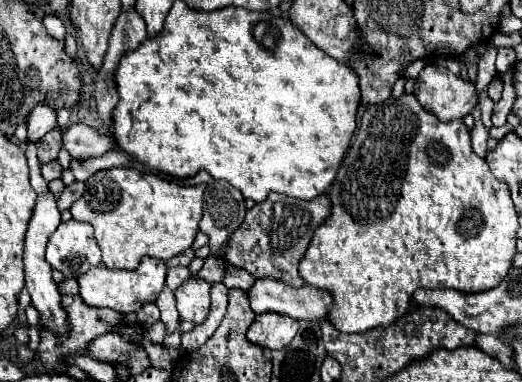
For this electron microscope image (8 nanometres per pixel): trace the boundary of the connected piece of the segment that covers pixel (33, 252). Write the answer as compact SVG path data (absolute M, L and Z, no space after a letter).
M47 194L45 198L37 198L29 228L27 228L27 236L25 236L25 254L23 254L23 262L25 262L25 286L31 294L31 302L37 308L37 312L41 314L41 324L43 328L49 328L49 332L69 332L69 320L65 316L65 308L61 304L61 294L57 290L57 284L51 276L51 266L45 260L45 246L49 236L57 230L57 226L61 224L61 216L55 204L53 194Z

